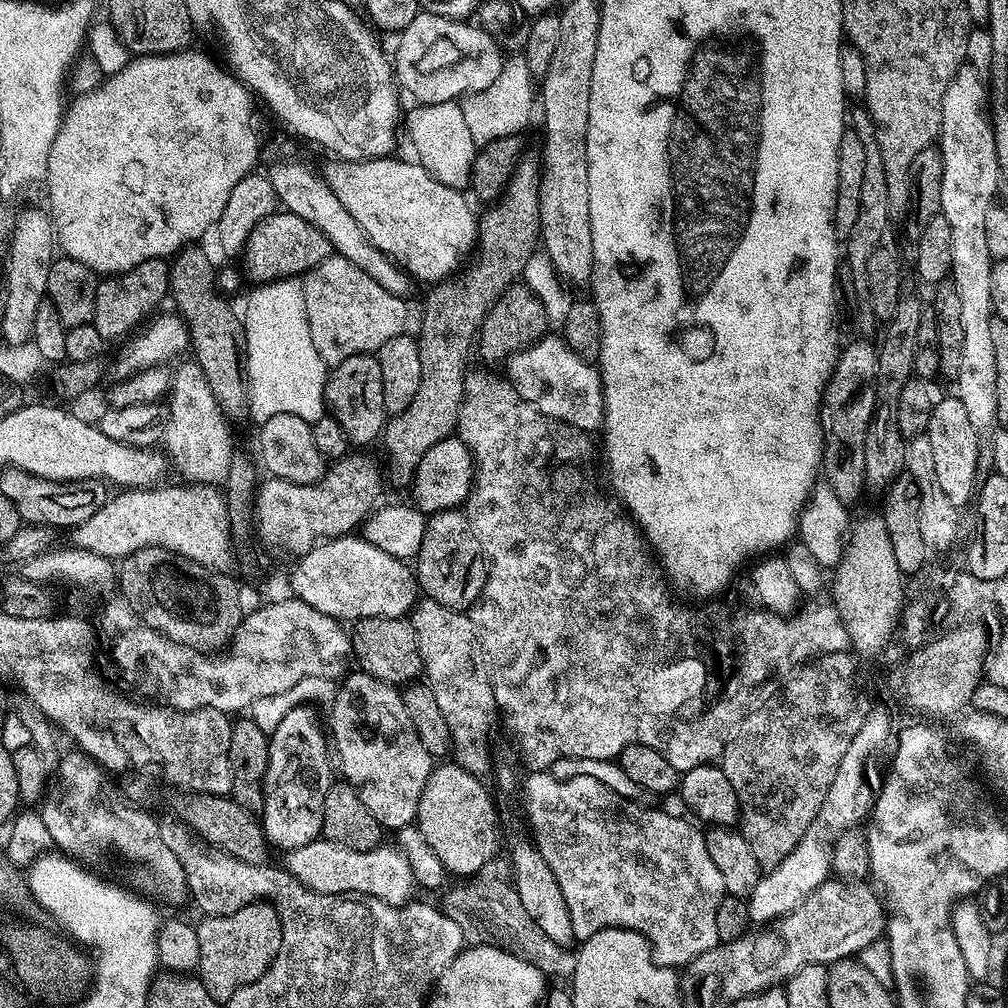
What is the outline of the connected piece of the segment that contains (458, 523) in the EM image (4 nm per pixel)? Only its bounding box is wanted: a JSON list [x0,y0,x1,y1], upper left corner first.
[414,508,484,610]

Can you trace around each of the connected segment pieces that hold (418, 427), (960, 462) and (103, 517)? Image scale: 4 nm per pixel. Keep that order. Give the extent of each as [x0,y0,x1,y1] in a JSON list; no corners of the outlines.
[[382,154,541,482],[926,394,978,510],[70,482,230,566]]

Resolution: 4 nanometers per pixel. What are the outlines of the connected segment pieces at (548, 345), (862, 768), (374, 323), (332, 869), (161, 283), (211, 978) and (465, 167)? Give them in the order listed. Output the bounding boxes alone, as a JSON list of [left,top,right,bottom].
[[506,334,604,433],[748,760,870,924],[302,254,408,366],[286,838,414,905],[90,259,169,342],[195,902,282,1006],[406,100,478,190]]

